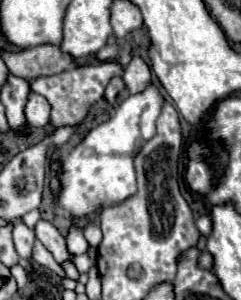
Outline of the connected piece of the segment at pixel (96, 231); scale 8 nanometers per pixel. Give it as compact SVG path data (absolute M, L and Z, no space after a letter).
M86 225L86 227L84 227L84 237L86 237L86 241L90 243L90 247L98 247L100 241L102 241L102 231L100 231L100 227Z

